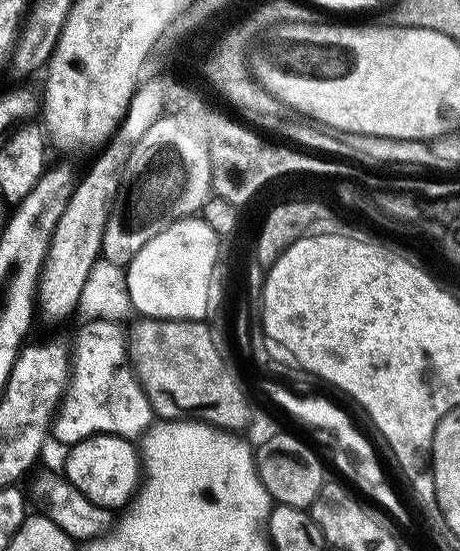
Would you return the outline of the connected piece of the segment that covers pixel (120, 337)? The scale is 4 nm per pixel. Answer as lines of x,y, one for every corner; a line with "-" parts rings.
93,318
86,322
74,342
70,383
55,412
52,437
66,446
100,433
127,440
141,438
155,422
156,414
133,369
126,329
117,320

